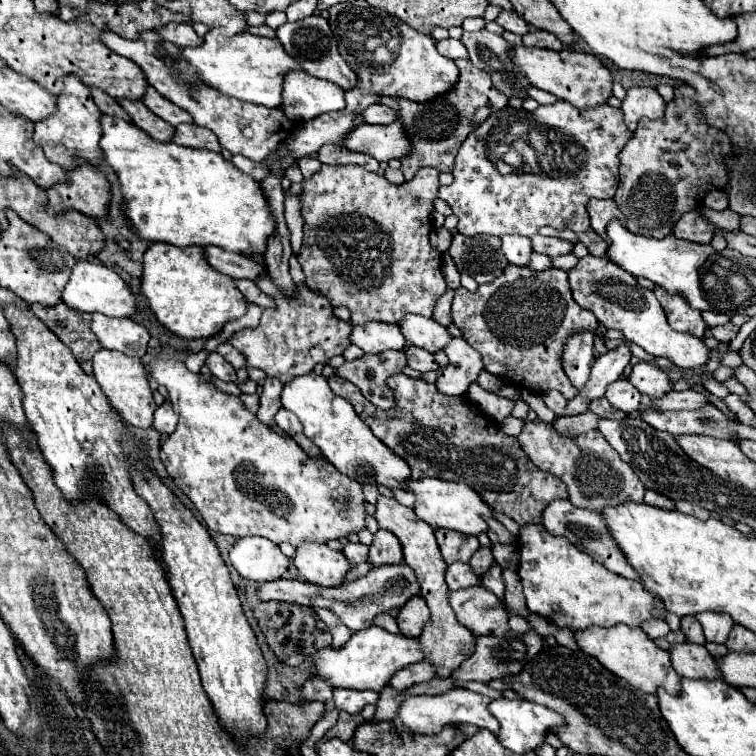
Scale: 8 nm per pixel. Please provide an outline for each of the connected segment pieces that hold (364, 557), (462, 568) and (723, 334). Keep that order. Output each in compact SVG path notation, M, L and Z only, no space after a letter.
M345 543L343 553L351 565L359 565L359 563L369 561L369 547L363 543Z
M463 563L449 565L445 579L447 579L447 585L449 585L451 591L467 589L467 587L473 587L473 585L481 585L481 577L469 565L463 565Z
M727 323L727 325L719 325L719 327L713 327L711 329L713 331L713 337L717 339L717 341L723 341L723 343L729 343L737 333L739 333L739 327L735 327L735 325L731 325L731 323Z

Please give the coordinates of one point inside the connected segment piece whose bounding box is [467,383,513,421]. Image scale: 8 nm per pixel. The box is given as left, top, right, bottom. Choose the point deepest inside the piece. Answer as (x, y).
(497, 407)

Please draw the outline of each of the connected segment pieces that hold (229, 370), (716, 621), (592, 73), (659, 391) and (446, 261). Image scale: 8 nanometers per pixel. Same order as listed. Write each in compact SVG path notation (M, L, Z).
M211 353L205 361L205 365L211 369L211 373L223 381L237 381L235 369L219 355L219 353Z
M699 613L697 621L703 625L707 641L725 643L735 621L727 613Z
M513 47L511 59L513 59L513 65L519 67L527 75L527 79L531 81L533 87L549 91L557 99L569 101L577 109L599 107L599 105L607 103L607 99L613 95L613 91L611 91L613 77L609 73L609 69L603 67L603 63L595 55L577 53L577 51L569 49L569 47L565 47L561 51Z
M645 361L633 367L633 373L629 375L629 383L637 387L643 395L649 395L651 399L661 399L663 395L673 391L669 375L657 365L651 365Z
M443 255L443 275L445 275L447 287L449 287L451 291L457 291L457 289L461 287L461 283L459 283L459 271L457 271L457 267L455 267L455 263L451 261L449 255Z

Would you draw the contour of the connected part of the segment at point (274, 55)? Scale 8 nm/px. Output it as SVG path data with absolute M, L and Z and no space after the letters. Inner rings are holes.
M213 27L207 35L203 45L183 49L185 59L193 65L211 87L219 89L221 93L239 97L241 101L259 103L265 107L279 107L281 105L281 91L283 91L283 77L291 71L301 69L299 63L283 49L279 39L257 37L251 33L227 37L221 27Z

